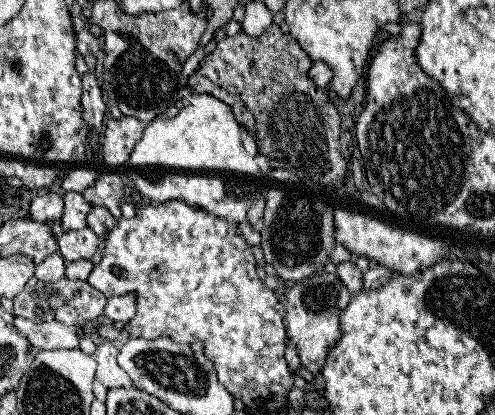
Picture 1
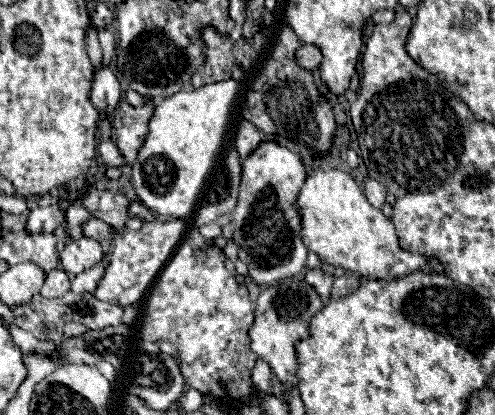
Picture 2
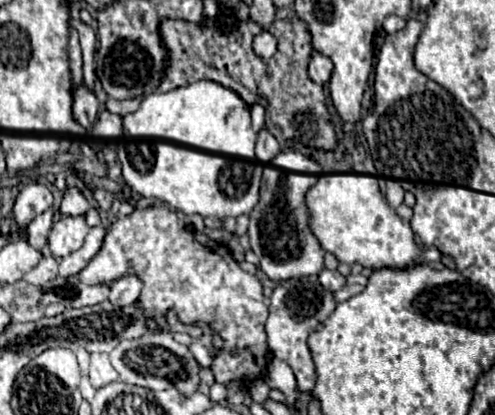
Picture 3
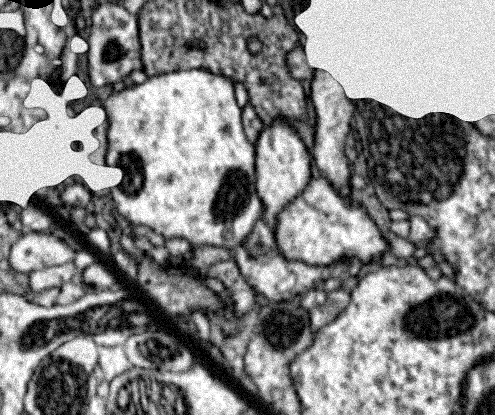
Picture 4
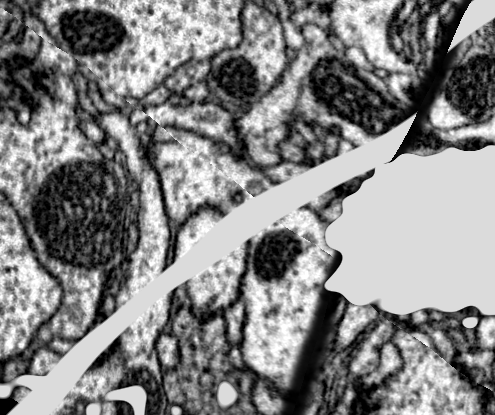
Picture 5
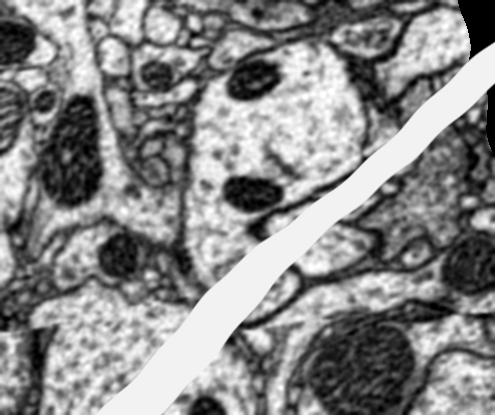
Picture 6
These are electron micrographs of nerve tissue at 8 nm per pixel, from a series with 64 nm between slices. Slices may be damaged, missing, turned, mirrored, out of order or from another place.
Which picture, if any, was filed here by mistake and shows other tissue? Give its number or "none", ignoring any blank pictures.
none

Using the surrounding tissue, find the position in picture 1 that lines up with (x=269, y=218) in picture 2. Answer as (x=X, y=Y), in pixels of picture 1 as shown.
(x=295, y=212)

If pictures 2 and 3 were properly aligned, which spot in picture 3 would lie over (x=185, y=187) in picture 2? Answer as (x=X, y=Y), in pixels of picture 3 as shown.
(x=166, y=167)

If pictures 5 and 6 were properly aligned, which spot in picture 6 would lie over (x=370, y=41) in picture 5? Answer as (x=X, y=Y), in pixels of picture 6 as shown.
(x=12, y=163)

